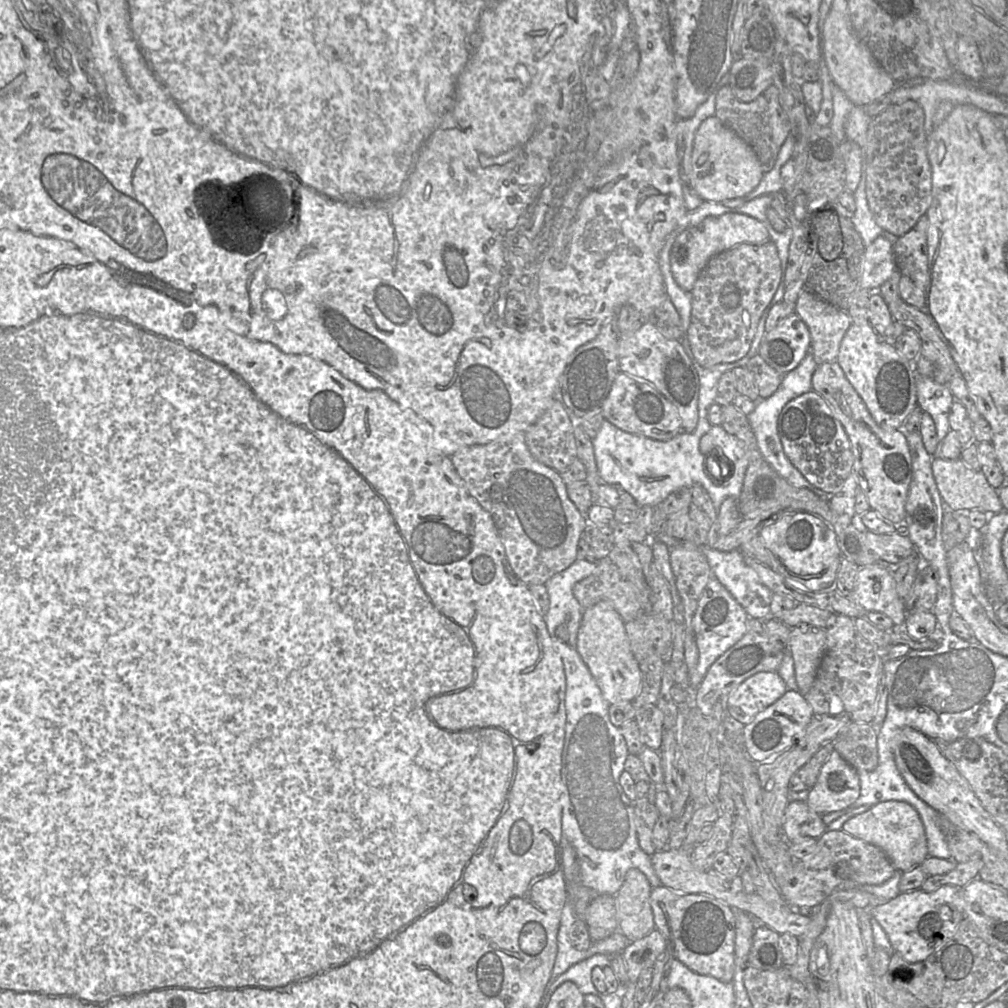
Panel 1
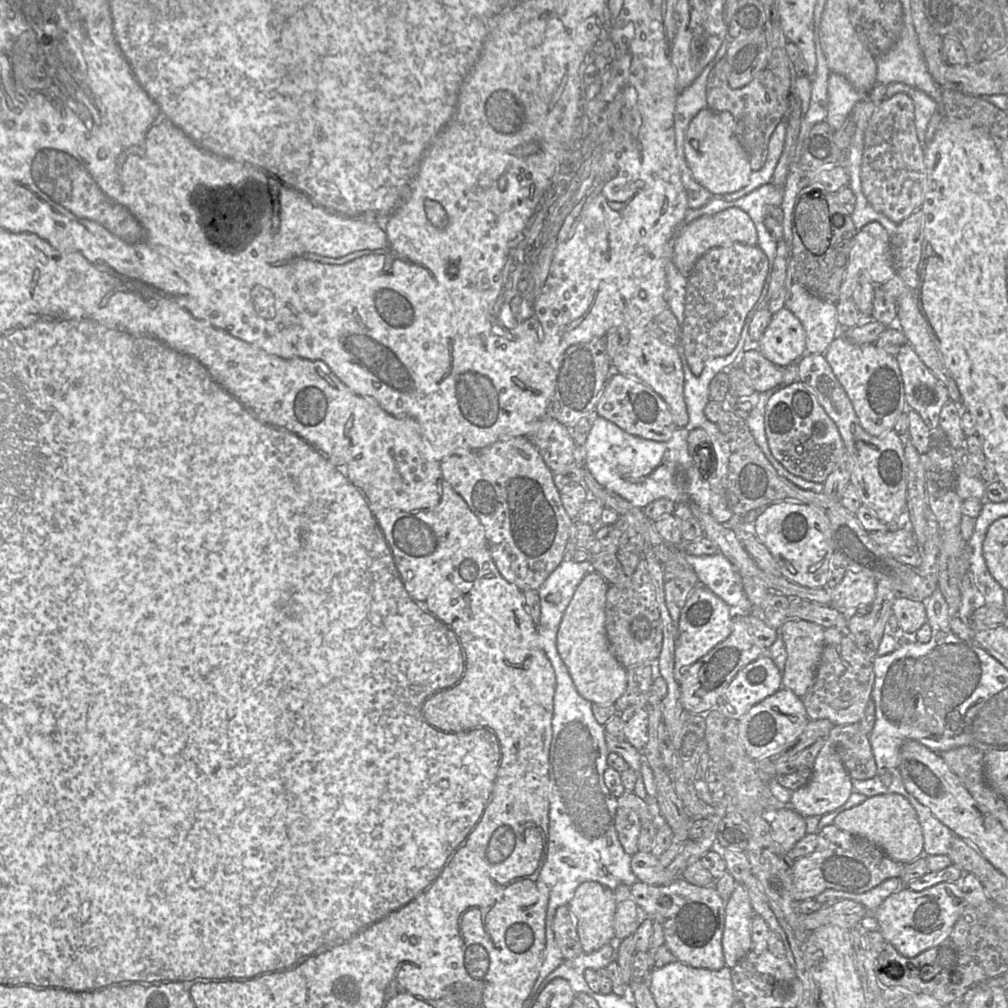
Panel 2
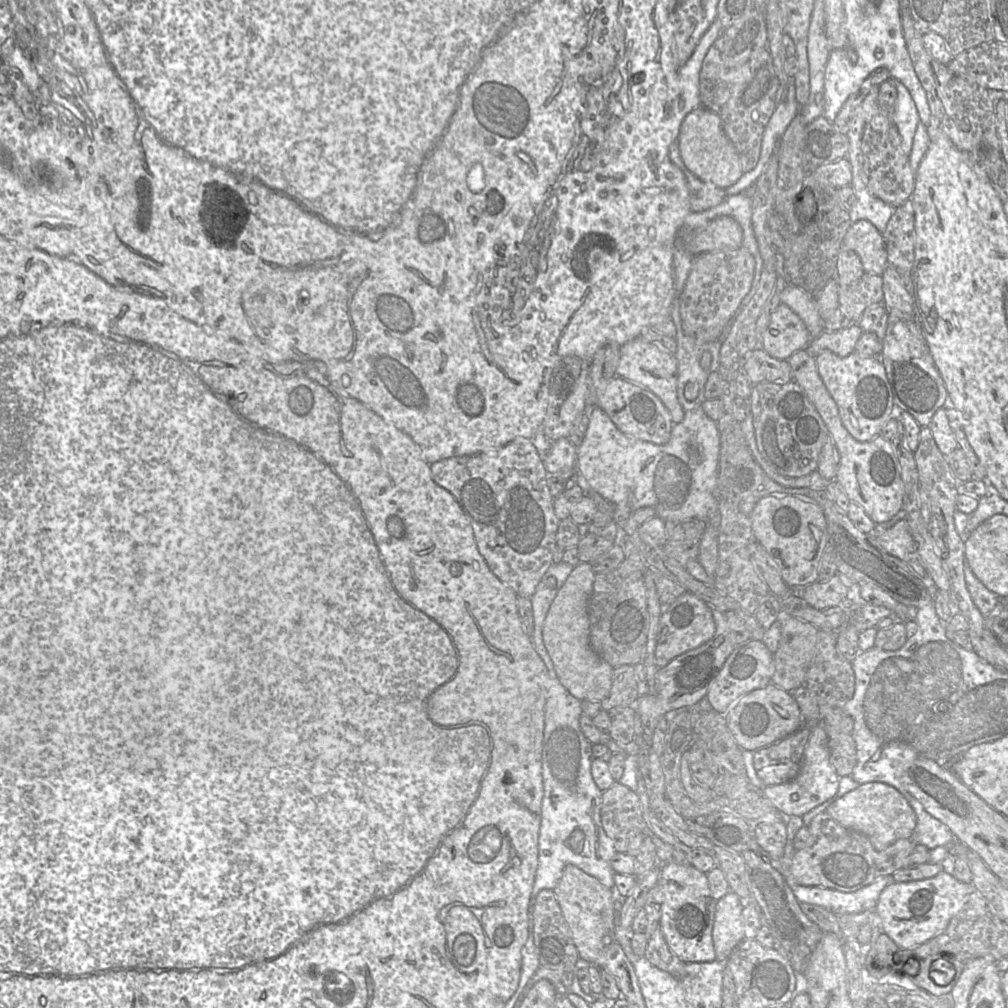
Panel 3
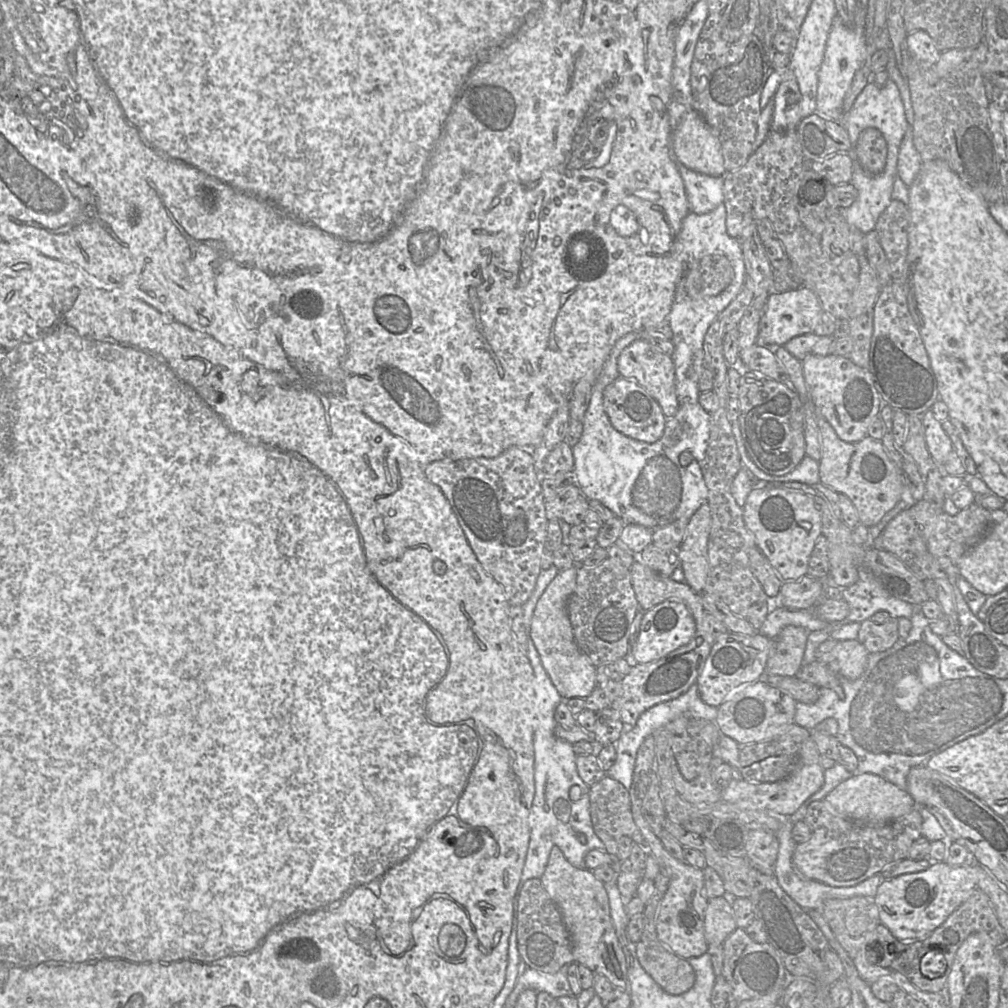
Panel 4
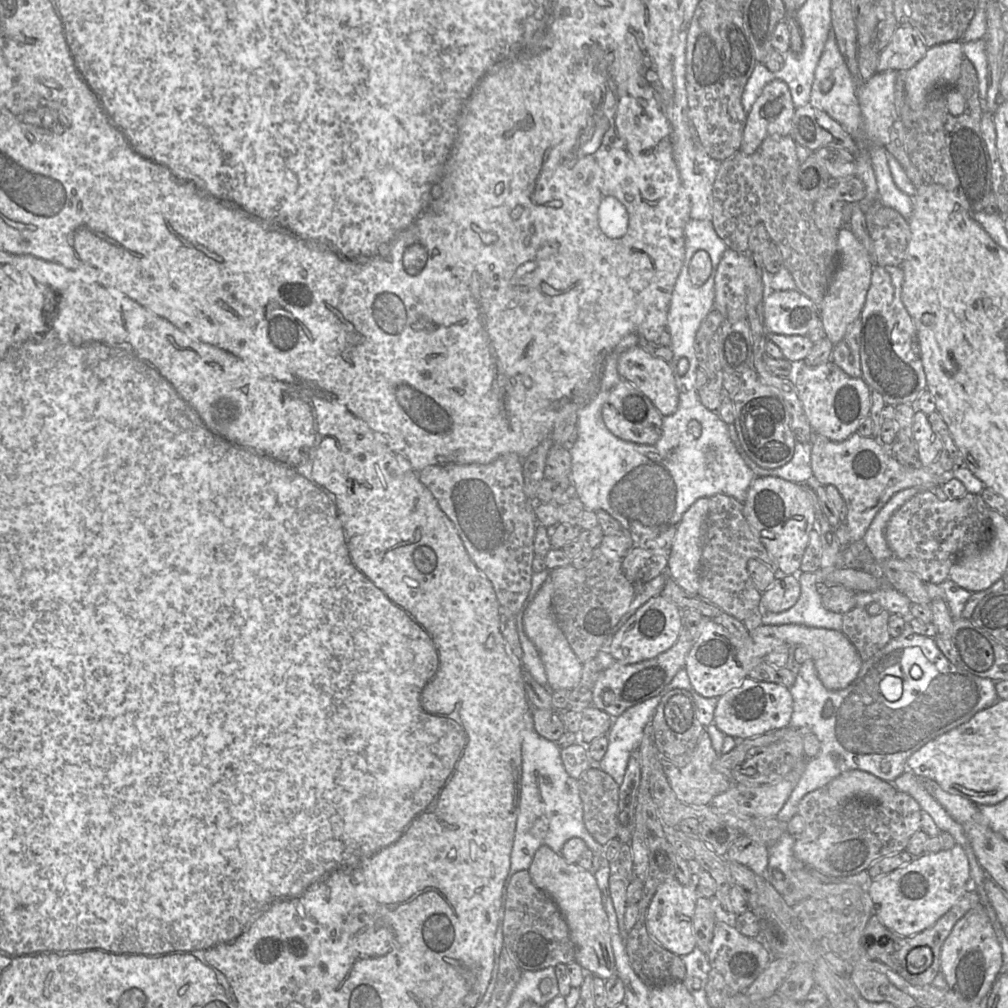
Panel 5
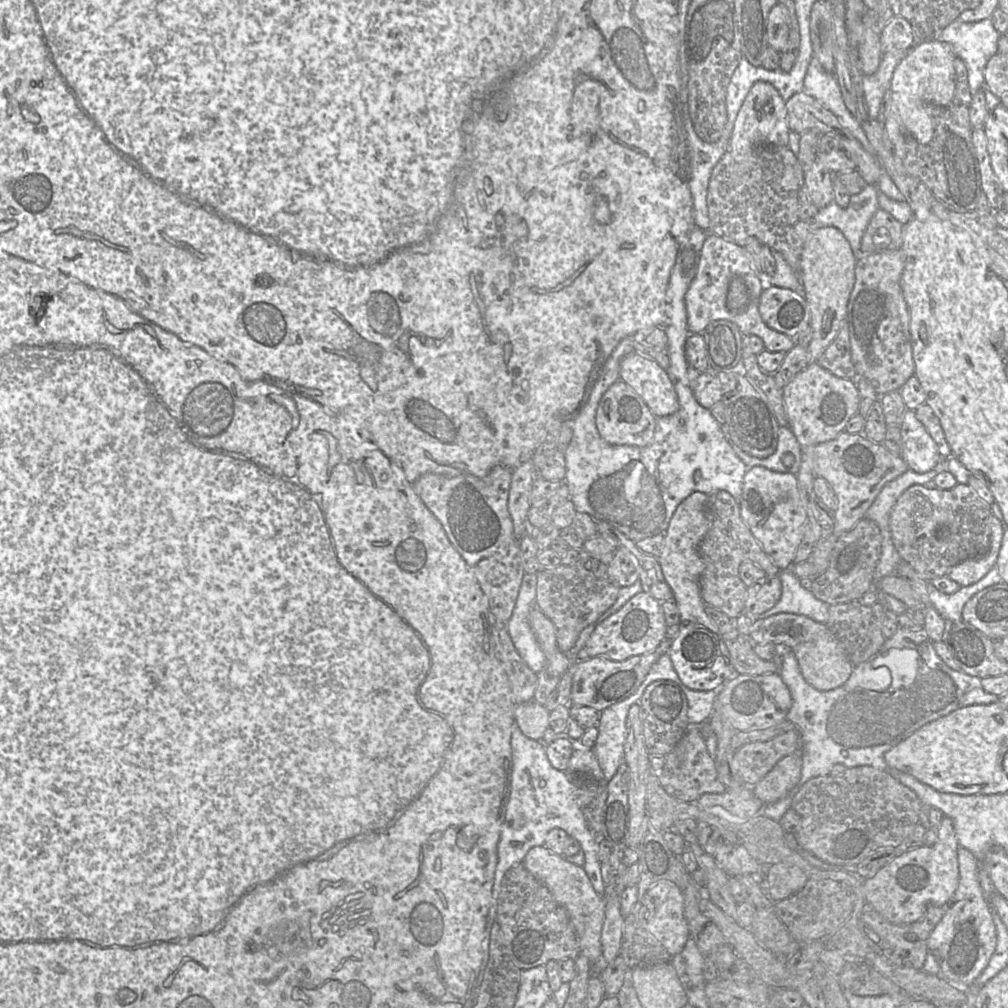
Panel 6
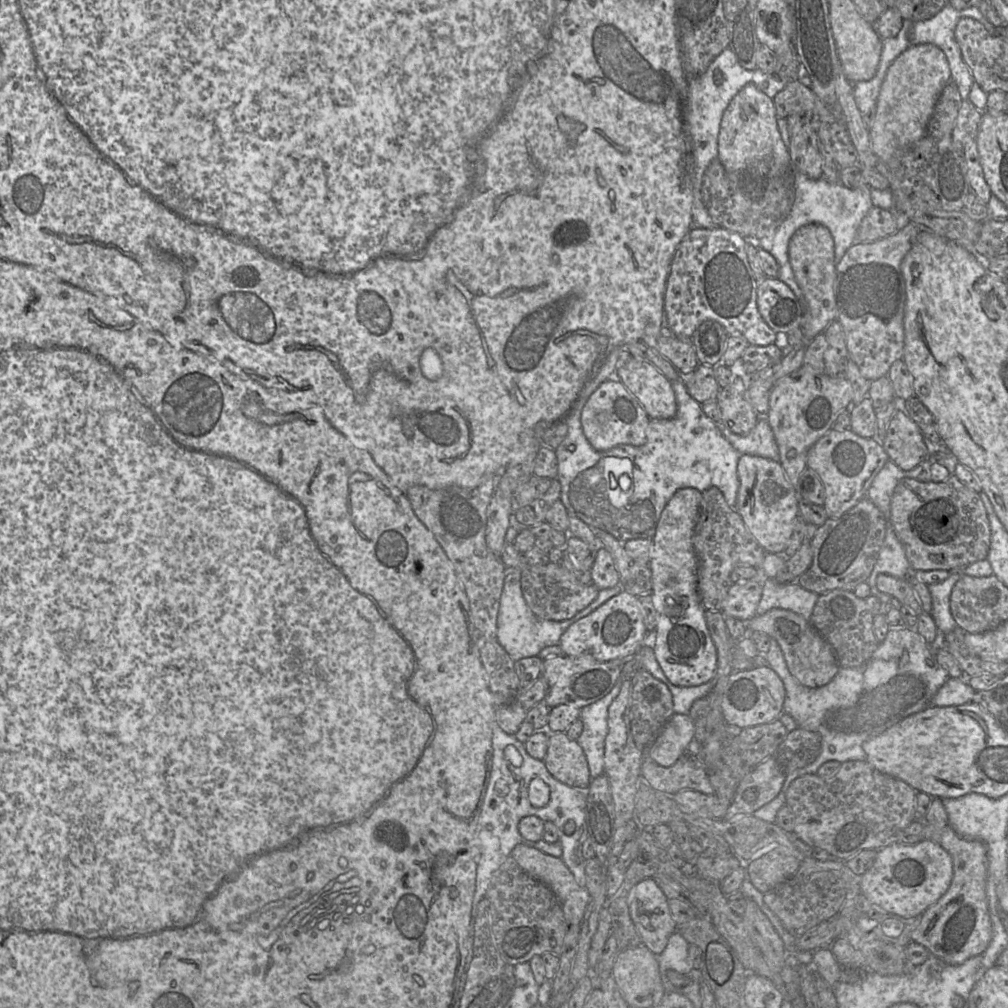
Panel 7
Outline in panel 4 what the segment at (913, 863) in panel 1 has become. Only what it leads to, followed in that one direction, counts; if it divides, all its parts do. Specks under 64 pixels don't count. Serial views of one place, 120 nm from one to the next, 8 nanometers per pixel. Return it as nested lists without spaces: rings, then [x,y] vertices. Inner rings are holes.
[[[872,773],[852,775],[838,784],[822,801],[833,815],[859,820],[867,825],[884,825],[918,808],[907,791]]]

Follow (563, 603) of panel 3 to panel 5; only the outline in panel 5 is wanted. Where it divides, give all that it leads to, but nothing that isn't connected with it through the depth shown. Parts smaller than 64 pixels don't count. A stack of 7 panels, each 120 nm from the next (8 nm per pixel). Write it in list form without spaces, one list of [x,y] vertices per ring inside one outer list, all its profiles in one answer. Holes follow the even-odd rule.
[[[548,577],[525,611],[523,626],[527,637],[537,648],[544,664],[548,689],[550,691],[572,690],[581,680],[583,664],[577,658],[556,621],[552,608],[553,589],[553,583]]]

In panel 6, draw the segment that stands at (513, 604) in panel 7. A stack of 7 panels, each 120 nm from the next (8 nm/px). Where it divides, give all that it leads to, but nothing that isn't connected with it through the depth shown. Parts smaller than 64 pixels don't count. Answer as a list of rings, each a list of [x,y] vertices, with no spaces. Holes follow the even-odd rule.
[[[525,573],[507,629],[522,660],[538,674],[545,670],[546,657],[529,624],[529,614],[535,606],[536,585],[536,574]]]

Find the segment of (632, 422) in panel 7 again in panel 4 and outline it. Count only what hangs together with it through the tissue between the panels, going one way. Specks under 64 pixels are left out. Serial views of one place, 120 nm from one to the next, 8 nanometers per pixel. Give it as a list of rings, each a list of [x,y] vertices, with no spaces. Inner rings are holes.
[[[618,377],[605,388],[603,404],[612,426],[620,433],[646,443],[662,437],[667,418],[657,401],[635,381]]]

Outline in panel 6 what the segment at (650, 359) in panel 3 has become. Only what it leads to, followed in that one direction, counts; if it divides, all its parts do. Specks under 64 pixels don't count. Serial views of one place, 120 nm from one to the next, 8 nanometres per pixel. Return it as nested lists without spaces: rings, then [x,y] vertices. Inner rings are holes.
[[[635,351],[622,359],[619,380],[628,384],[643,399],[655,417],[669,416],[679,409],[678,396],[667,370]]]

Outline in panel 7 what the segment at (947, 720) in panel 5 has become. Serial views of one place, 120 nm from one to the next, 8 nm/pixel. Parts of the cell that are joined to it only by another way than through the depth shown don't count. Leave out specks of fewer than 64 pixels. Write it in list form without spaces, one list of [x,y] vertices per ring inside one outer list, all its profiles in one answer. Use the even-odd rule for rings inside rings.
[[[891,627],[887,633],[887,636],[885,637],[885,639],[883,640],[882,643],[879,643],[877,649],[874,651],[874,653],[872,654],[869,661],[867,661],[865,664],[863,664],[859,667],[855,667],[855,668],[840,668],[838,673],[836,674],[836,676],[828,684],[821,686],[821,687],[818,687],[818,688],[806,687],[806,686],[802,685],[801,683],[799,683],[794,678],[794,676],[790,673],[790,671],[787,667],[787,663],[785,661],[785,658],[784,658],[784,655],[783,655],[781,648],[779,647],[776,640],[774,640],[772,638],[770,641],[769,650],[765,654],[758,654],[755,658],[752,658],[752,660],[754,661],[755,666],[768,665],[771,669],[773,669],[778,674],[778,676],[783,681],[785,691],[786,691],[786,697],[785,697],[785,701],[784,701],[784,705],[783,705],[784,712],[779,716],[778,719],[783,723],[783,725],[787,728],[787,730],[790,732],[792,730],[795,730],[798,727],[801,727],[803,729],[818,733],[820,736],[820,739],[821,739],[821,750],[820,750],[818,757],[811,764],[809,764],[803,768],[797,769],[795,771],[792,771],[790,773],[786,773],[786,779],[785,779],[785,782],[783,784],[782,790],[780,791],[779,795],[774,800],[772,800],[771,802],[769,802],[768,804],[766,804],[764,806],[762,806],[760,809],[756,810],[753,813],[753,816],[755,816],[756,818],[759,818],[759,819],[764,820],[764,821],[769,822],[769,823],[776,823],[778,811],[784,805],[786,805],[786,792],[787,792],[787,790],[788,790],[788,788],[793,780],[797,779],[798,777],[804,776],[804,775],[816,774],[819,767],[828,761],[839,761],[840,763],[843,763],[846,761],[866,761],[867,756],[866,756],[865,751],[863,750],[863,744],[866,741],[872,739],[873,737],[876,737],[876,736],[882,734],[883,732],[885,732],[886,730],[888,730],[892,726],[899,723],[904,718],[906,718],[912,714],[915,714],[917,712],[920,712],[920,711],[928,708],[929,706],[932,706],[931,705],[932,698],[937,693],[937,691],[940,689],[940,687],[949,678],[948,673],[937,663],[937,661],[935,659],[935,653],[933,653],[930,649],[930,644],[928,644],[926,642],[926,640],[917,631],[915,631],[914,628],[910,628],[910,627]]]

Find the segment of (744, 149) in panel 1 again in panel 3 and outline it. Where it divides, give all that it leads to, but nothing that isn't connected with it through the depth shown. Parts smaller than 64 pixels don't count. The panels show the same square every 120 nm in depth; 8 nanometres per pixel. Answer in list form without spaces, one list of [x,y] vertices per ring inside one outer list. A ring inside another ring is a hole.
[[[701,106],[686,115],[677,138],[686,168],[700,180],[726,189],[743,175],[738,152],[726,136],[720,117]]]

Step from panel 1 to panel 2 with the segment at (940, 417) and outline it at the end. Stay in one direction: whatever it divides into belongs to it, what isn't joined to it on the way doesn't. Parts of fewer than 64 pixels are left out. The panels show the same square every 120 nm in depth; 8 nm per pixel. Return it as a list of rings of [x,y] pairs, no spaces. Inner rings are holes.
[[[904,344],[896,355],[901,371],[907,409],[916,411],[930,430],[939,427],[939,417],[943,406],[950,401],[947,388],[921,361],[910,344]]]

